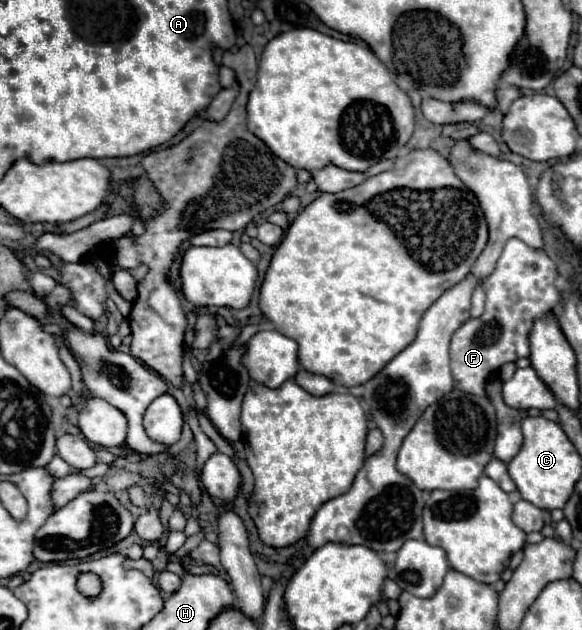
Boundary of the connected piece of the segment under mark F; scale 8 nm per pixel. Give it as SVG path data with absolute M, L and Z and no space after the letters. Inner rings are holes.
M512 238L504 246L496 270L486 278L486 282L482 282L486 292L484 314L464 322L452 336L450 368L456 390L486 398L486 384L500 366L528 358L528 334L534 322L538 318L546 318L560 302L560 292L556 290L554 280L556 266L544 250L530 250L530 246L518 238Z

